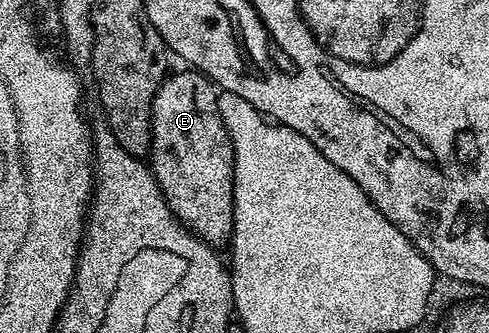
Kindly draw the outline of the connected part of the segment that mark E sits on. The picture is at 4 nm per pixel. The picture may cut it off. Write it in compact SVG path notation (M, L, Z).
M192 68L181 69L185 70L170 73L155 92L153 139L147 162L177 219L207 243L228 243L233 233L233 142L219 116L219 90L204 74Z

